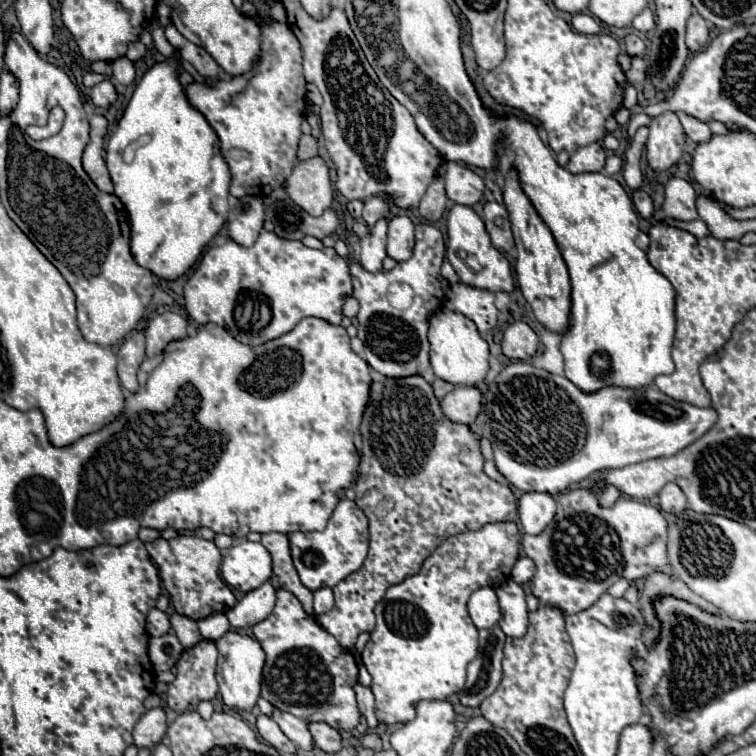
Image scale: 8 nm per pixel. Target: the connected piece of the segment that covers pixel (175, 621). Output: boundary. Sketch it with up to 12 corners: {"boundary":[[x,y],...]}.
{"boundary":[[172,614],[170,624],[184,648],[200,642],[196,620]]}

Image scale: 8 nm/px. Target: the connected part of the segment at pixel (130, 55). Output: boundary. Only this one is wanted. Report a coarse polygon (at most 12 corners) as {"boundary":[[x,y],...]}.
{"boundary":[[138,40],[128,46],[126,58],[136,62],[148,52],[148,48]]}

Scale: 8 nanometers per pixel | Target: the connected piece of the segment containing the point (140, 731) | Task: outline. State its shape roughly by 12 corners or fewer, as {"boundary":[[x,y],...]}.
{"boundary":[[148,710],[134,726],[134,744],[154,748],[168,732],[166,712]]}

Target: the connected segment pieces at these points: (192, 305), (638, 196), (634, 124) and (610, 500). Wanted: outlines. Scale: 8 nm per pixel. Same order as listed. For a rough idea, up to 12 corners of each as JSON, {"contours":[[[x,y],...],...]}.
{"contours":[[[266,230],[206,250],[198,324],[258,346],[306,316],[340,324],[348,264]],[[632,192],[632,202],[642,218],[652,218],[654,206],[646,192]],[[636,114],[628,122],[628,136],[634,137],[640,126],[648,126],[646,114]],[[616,486],[608,488],[600,494],[602,506],[612,506],[620,496]]]}

